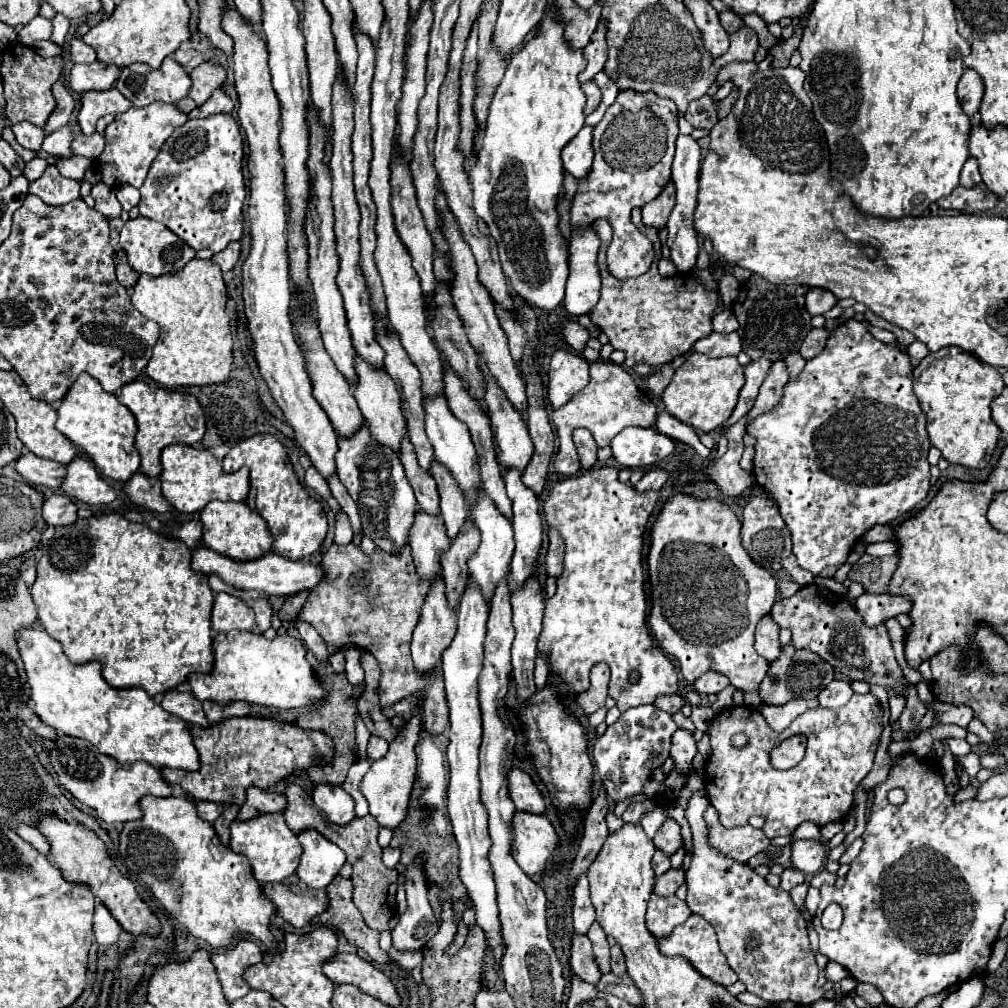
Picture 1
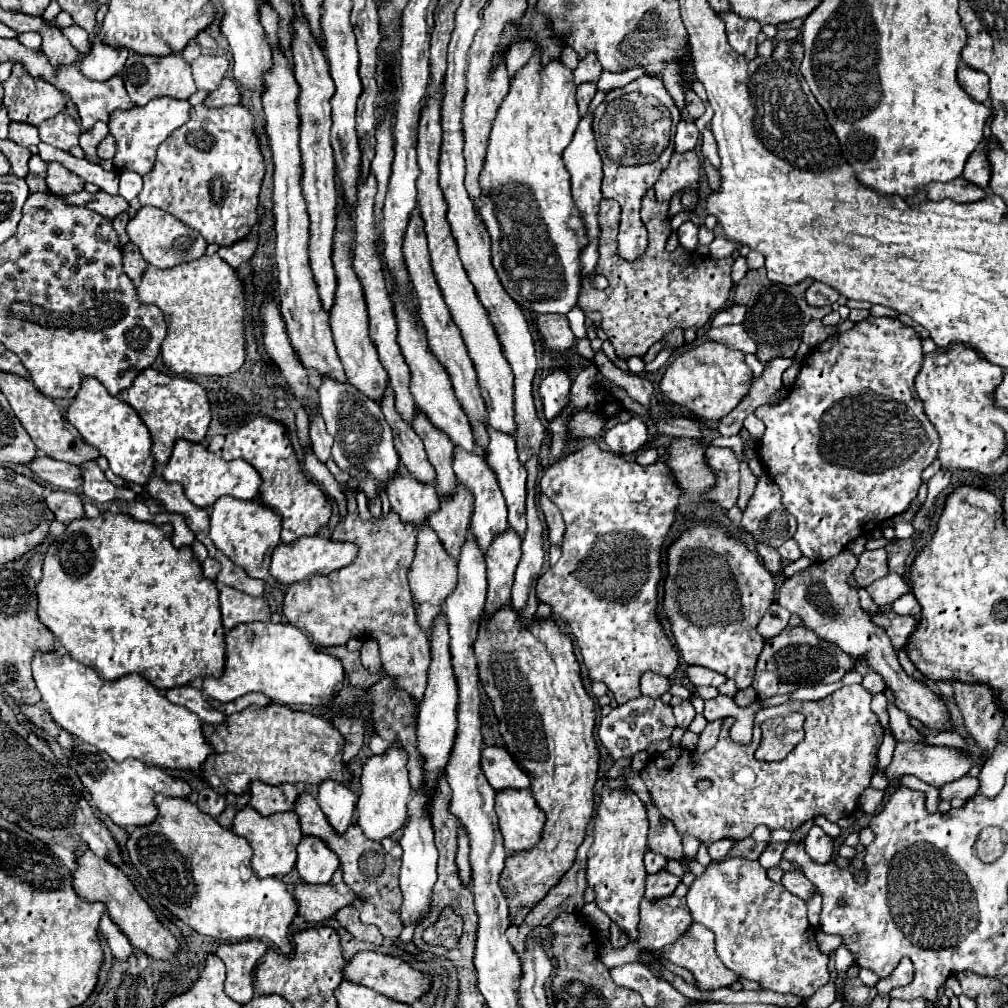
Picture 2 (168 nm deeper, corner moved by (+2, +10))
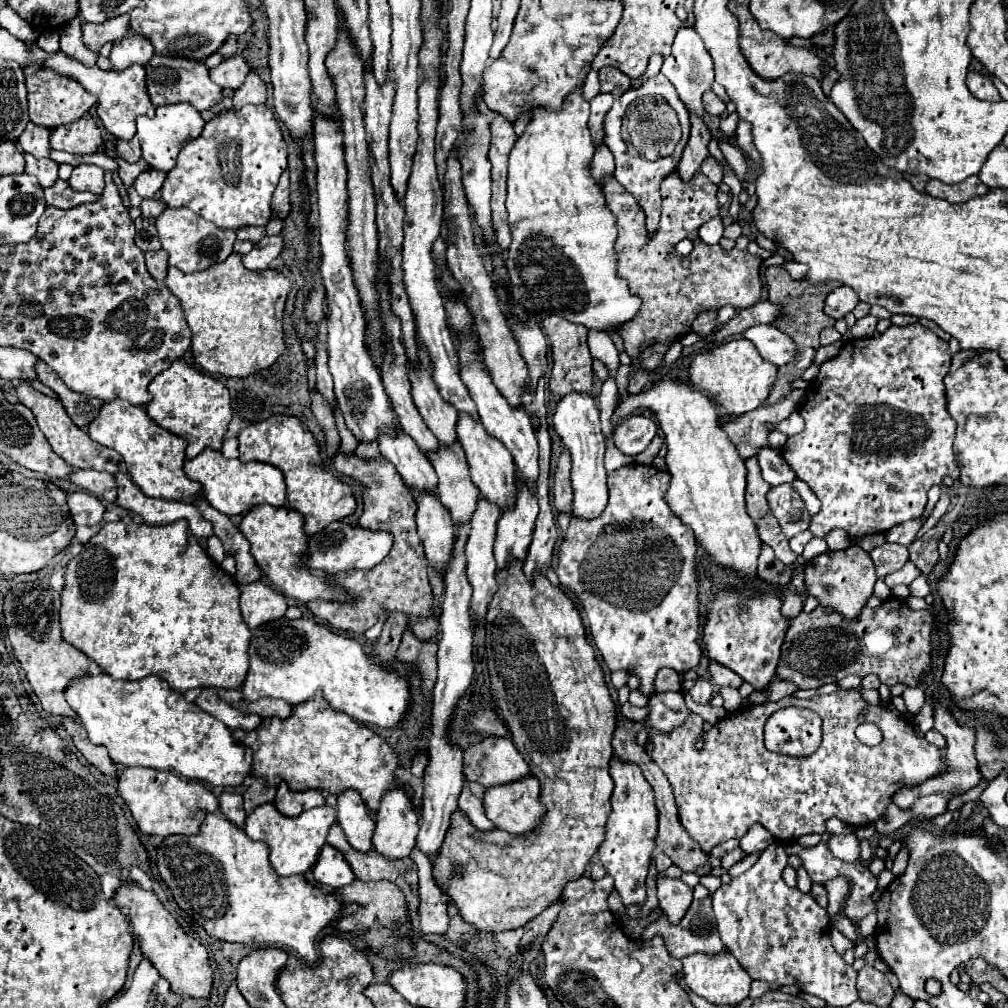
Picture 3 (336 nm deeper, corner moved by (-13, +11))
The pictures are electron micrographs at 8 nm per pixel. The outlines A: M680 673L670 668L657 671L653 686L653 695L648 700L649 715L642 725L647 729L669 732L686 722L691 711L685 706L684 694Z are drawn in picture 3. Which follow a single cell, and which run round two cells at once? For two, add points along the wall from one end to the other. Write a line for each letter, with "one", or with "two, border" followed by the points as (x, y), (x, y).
A: two, border (682, 691), (667, 691), (653, 692)

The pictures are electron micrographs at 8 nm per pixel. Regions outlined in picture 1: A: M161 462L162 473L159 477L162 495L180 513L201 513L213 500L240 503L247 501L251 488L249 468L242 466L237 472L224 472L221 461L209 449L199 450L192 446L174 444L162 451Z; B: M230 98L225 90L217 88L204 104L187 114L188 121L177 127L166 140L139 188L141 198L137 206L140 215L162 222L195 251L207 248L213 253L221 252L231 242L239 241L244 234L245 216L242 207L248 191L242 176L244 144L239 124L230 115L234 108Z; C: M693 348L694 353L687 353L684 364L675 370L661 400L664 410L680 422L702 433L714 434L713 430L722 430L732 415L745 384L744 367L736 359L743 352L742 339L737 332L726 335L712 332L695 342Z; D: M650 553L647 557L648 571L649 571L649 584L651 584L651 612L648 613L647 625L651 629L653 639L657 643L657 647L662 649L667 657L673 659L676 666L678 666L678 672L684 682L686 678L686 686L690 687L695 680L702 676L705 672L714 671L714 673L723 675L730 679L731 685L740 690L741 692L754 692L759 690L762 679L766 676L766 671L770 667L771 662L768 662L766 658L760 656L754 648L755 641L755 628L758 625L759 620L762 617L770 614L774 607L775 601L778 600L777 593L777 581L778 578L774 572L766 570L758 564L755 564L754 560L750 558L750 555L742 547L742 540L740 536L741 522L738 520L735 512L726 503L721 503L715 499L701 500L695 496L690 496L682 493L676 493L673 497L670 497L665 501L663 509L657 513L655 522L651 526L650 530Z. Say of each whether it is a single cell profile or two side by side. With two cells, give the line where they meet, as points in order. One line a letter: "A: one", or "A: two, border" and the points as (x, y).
A: one
B: two, border (229, 113), (219, 112), (207, 117), (188, 119)
C: two, border (695, 351), (711, 356), (733, 355), (735, 357)
D: one

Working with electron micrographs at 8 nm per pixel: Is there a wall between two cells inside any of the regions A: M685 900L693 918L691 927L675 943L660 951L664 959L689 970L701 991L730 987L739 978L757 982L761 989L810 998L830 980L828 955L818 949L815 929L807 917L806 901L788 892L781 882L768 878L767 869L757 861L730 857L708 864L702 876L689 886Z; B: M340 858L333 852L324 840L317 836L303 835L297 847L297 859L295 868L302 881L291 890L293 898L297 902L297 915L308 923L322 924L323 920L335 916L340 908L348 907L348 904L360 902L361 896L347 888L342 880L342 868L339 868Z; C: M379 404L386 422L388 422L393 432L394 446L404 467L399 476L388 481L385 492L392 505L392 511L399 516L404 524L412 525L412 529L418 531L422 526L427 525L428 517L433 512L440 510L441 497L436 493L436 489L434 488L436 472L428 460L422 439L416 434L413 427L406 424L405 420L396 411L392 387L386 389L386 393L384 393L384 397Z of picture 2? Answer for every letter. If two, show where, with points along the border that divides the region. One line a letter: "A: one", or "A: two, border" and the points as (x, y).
A: two, border (693, 921), (702, 923), (712, 932), (716, 955), (739, 977)
B: two, border (338, 868), (325, 883), (319, 884), (302, 881)
C: two, border (404, 471), (408, 472), (417, 481), (433, 485)

